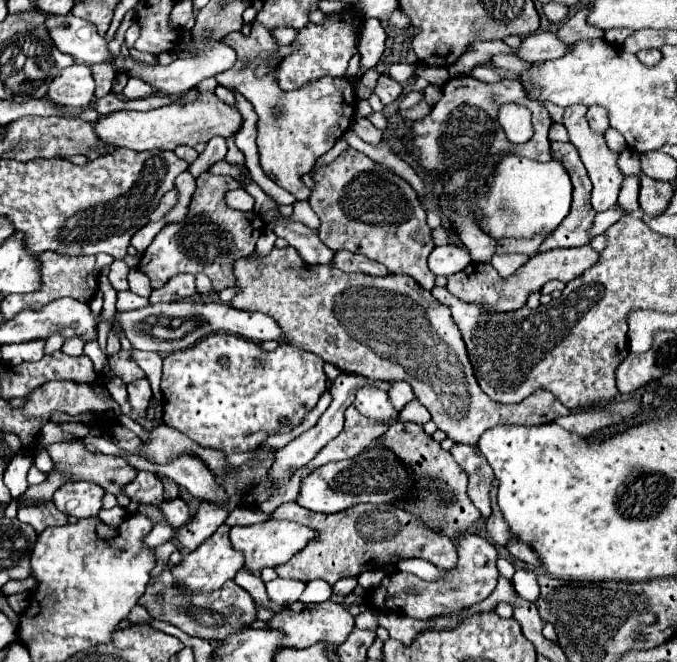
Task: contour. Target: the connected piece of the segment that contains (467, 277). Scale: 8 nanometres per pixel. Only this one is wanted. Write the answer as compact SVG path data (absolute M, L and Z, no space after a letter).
M591 245L585 247L567 247L567 249L551 249L551 251L541 251L535 253L521 269L517 269L509 279L501 279L499 273L495 271L493 265L483 265L483 263L471 263L467 269L455 273L449 277L447 289L463 299L463 301L477 301L489 311L515 311L521 309L527 301L527 295L531 291L539 291L547 281L559 279L563 283L575 279L587 267L593 267L599 261L599 251L595 251Z

